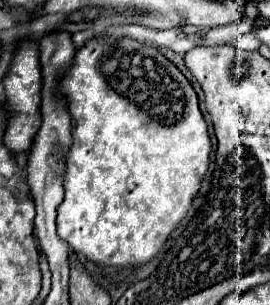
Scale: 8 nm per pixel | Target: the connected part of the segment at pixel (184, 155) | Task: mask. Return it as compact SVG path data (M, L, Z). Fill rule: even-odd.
M131 38L89 40L59 82L73 118L73 144L63 178L65 200L57 208L57 236L97 266L139 268L151 262L187 216L209 170L211 140L189 80L155 46Z

